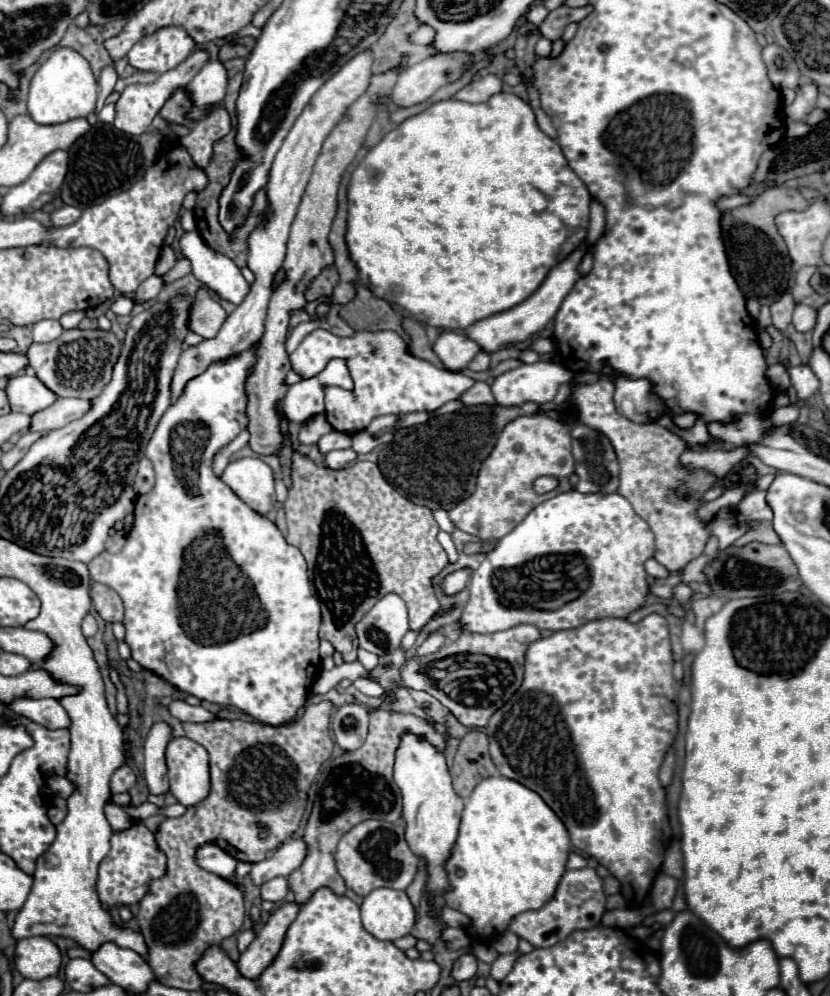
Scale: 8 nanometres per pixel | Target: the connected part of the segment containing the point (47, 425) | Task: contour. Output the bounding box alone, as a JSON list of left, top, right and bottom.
[30,399,90,433]

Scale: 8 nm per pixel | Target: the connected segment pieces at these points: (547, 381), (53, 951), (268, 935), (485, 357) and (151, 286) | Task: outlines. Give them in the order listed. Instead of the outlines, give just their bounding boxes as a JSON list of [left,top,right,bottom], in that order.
[[492,361,572,407],[14,937,60,979],[238,903,300,979],[470,351,490,371],[134,275,164,303]]

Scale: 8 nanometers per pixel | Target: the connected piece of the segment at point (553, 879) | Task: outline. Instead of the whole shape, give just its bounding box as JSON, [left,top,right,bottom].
[444,775,570,939]

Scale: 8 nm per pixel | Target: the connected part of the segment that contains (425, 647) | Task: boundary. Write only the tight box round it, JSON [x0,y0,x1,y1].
[414,635,446,657]

